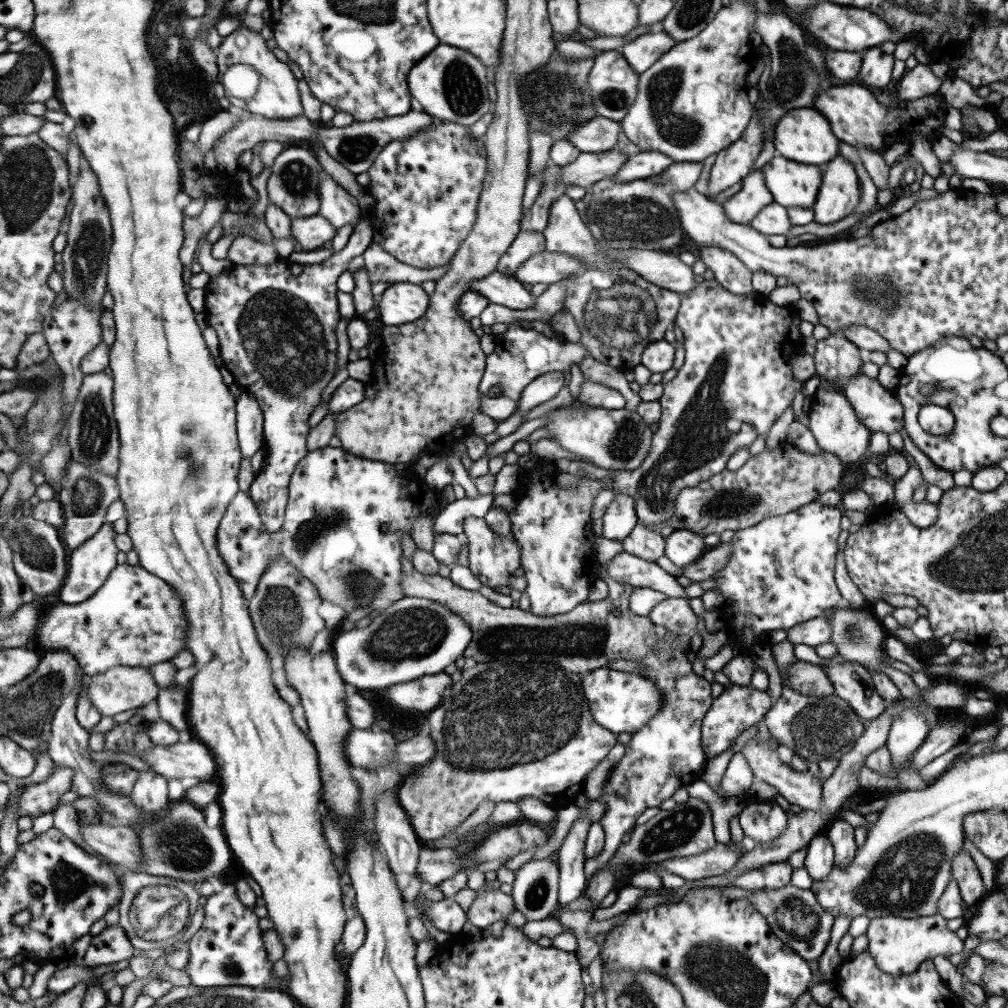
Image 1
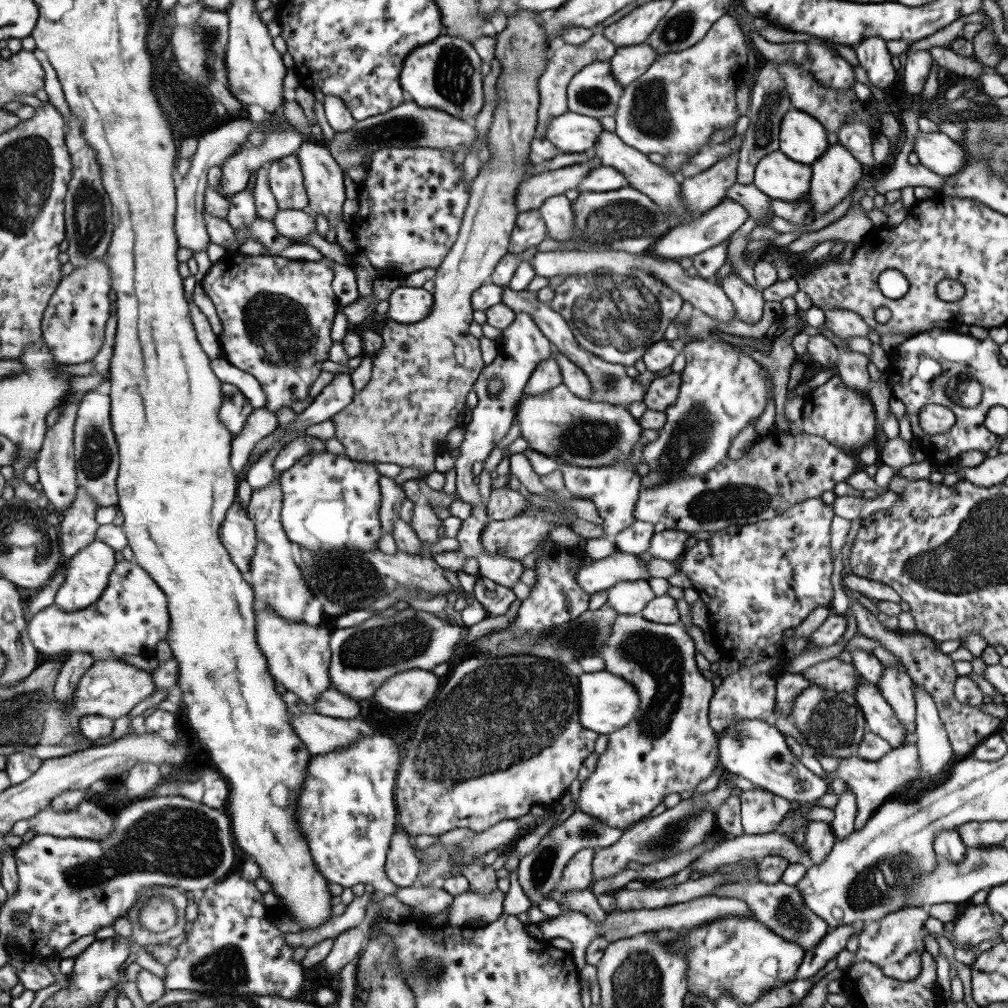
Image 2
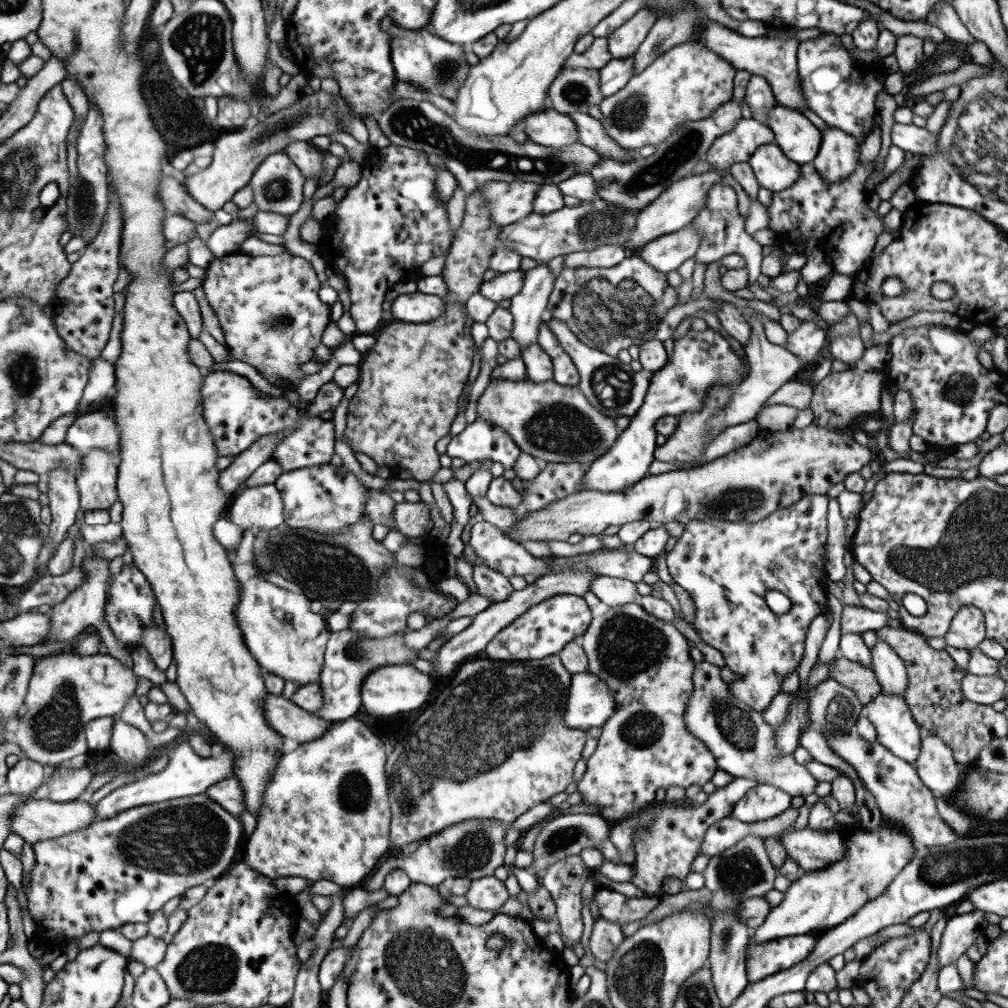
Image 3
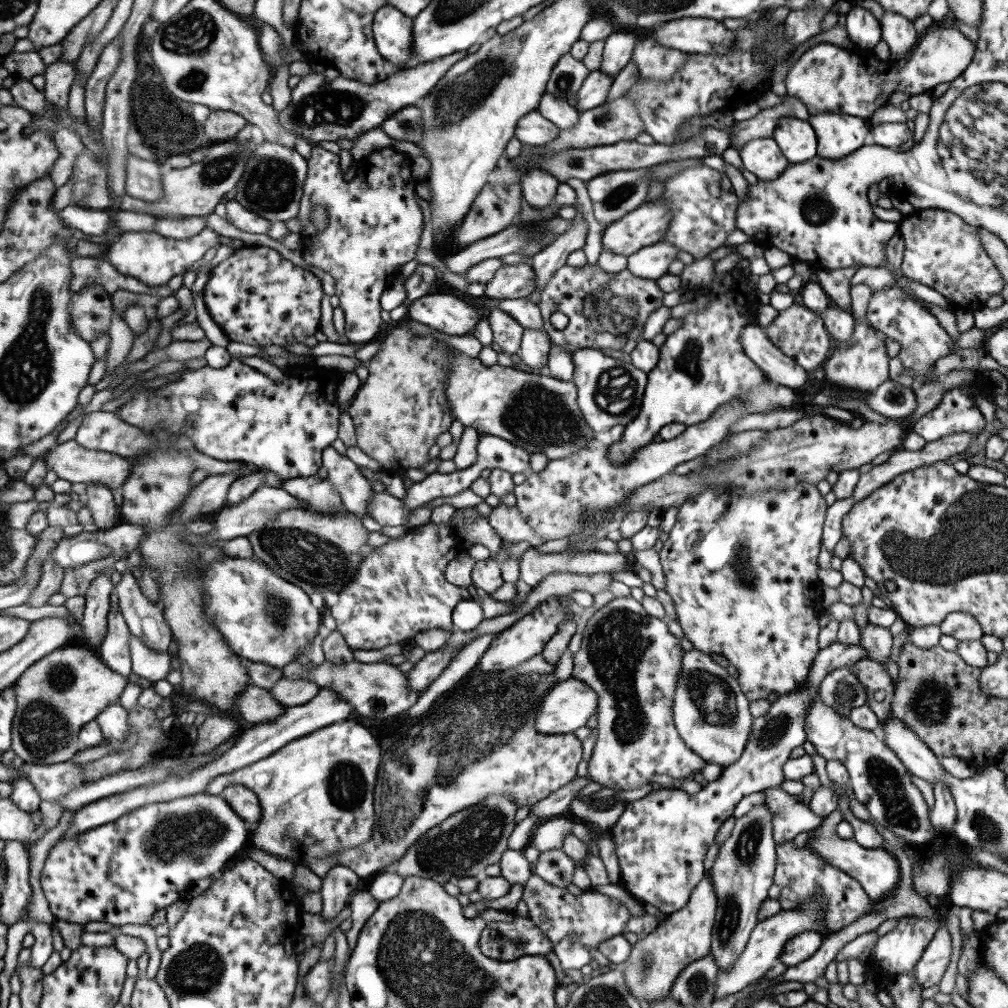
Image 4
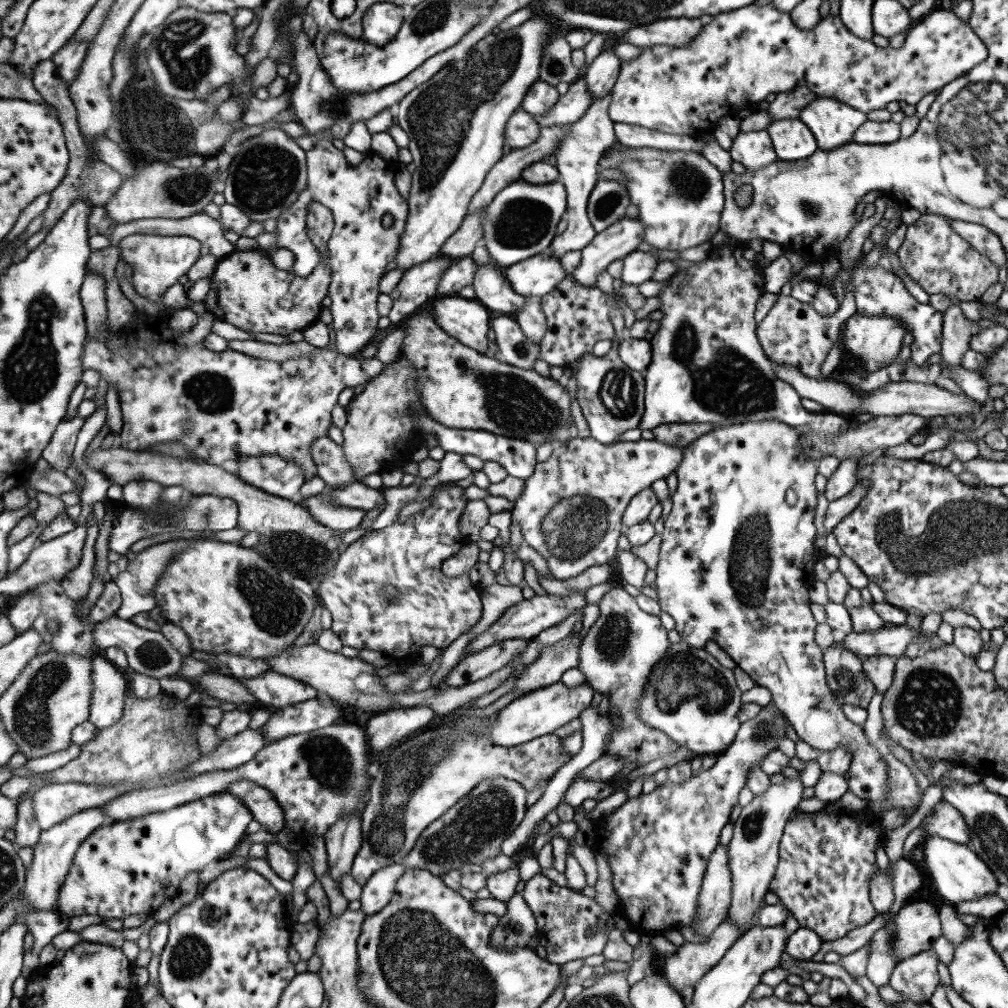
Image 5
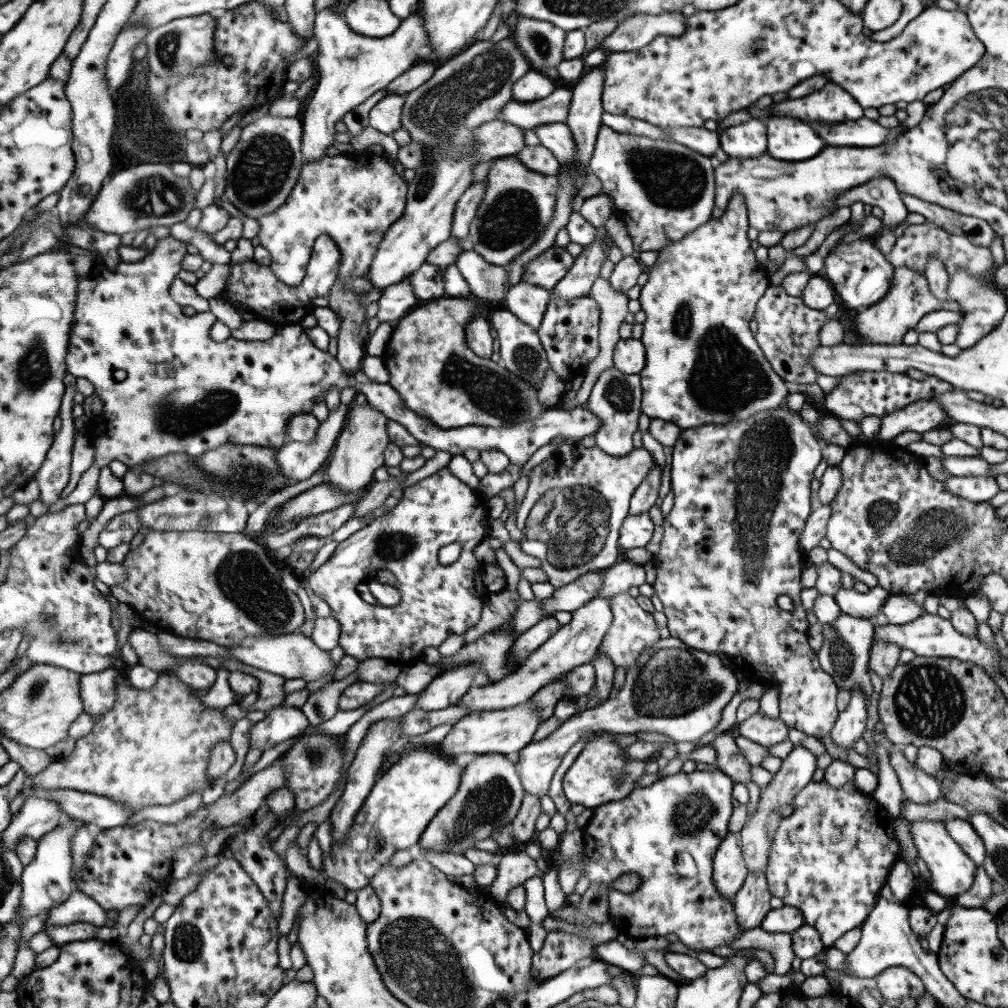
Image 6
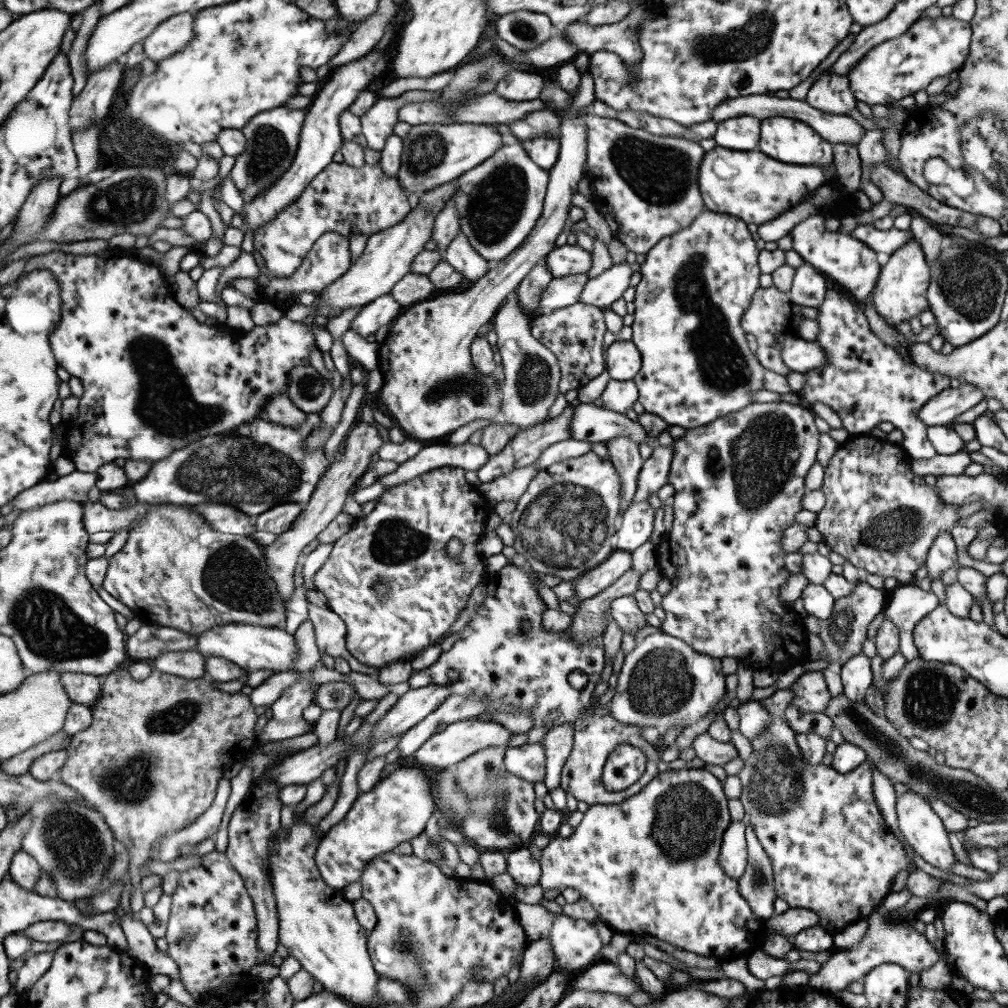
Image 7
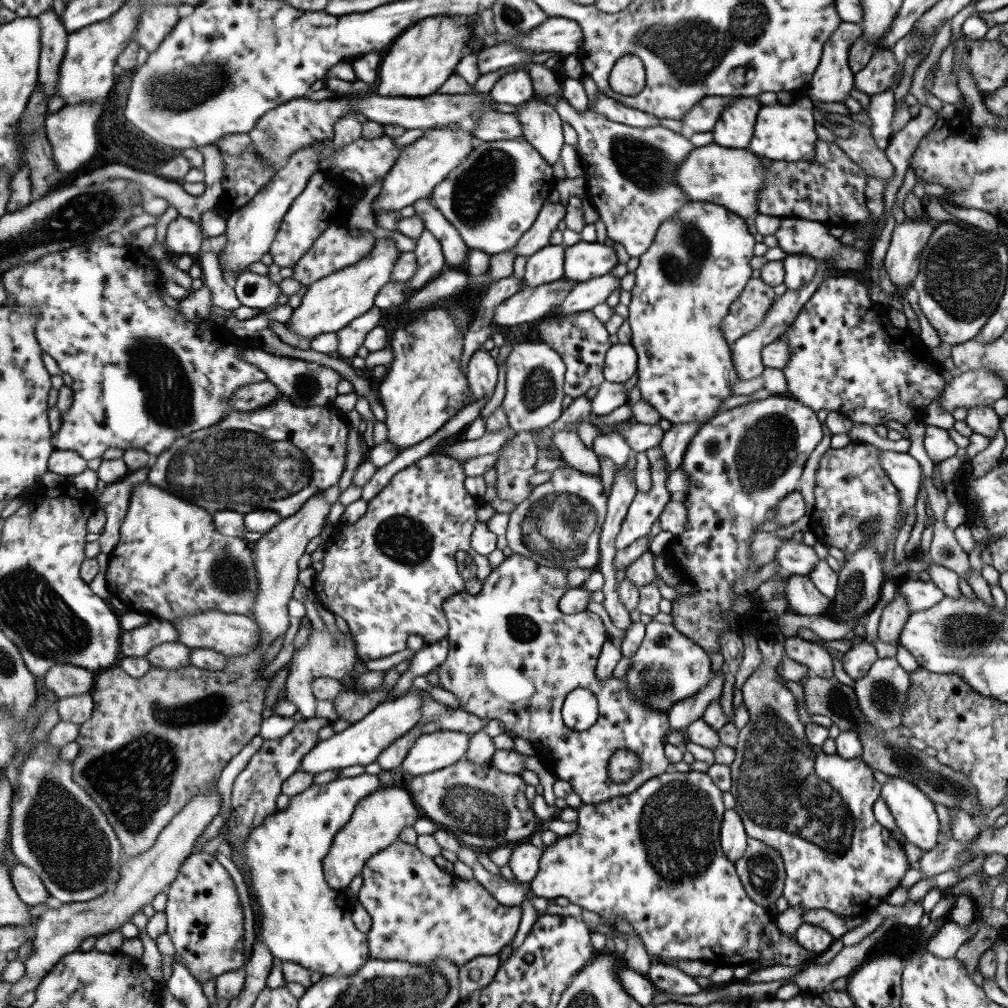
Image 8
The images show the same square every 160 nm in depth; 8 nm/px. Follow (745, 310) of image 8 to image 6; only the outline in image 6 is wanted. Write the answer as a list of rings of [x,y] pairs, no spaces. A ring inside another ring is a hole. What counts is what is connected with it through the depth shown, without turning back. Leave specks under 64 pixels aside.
[[[773,285],[768,286],[757,299],[753,317],[757,323],[754,339],[773,372],[786,384],[798,386],[813,383],[818,372],[808,360],[820,345],[818,332],[823,324],[829,322],[827,314],[805,306],[800,297],[787,296],[779,285]]]

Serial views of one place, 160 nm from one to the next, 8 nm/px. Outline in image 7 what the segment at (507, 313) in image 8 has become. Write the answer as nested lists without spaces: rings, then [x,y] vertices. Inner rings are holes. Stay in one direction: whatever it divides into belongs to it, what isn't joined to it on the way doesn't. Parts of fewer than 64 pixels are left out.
[[[585,273],[565,275],[552,278],[540,294],[538,305],[533,314],[549,314],[556,308],[571,306],[578,301],[583,285],[589,277]]]

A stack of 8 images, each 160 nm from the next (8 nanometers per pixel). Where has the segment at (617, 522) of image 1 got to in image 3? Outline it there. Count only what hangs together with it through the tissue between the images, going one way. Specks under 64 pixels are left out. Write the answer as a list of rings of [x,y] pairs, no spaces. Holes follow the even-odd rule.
[[[711,328],[705,331],[689,329],[683,337],[673,339],[673,353],[671,359],[656,370],[648,380],[643,402],[637,412],[631,416],[630,423],[625,430],[618,433],[611,449],[599,455],[587,468],[581,478],[583,491],[598,491],[613,493],[631,487],[635,482],[648,474],[655,444],[655,421],[662,416],[678,417],[681,413],[698,411],[702,400],[706,397],[706,390],[719,385],[739,384],[746,377],[743,363],[731,351],[729,344],[717,331]]]

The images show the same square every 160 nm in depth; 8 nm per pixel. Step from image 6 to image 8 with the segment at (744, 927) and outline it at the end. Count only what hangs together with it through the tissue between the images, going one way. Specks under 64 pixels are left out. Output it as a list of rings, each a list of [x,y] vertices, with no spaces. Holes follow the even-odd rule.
[[[747,837],[743,856],[734,862],[745,894],[765,909],[782,895],[784,870],[781,855],[761,841]]]

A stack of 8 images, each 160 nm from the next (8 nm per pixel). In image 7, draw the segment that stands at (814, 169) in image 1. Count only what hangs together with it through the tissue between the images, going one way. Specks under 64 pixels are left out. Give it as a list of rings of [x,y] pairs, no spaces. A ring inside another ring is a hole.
[[[740,115],[717,122],[713,140],[724,149],[747,151],[757,149],[759,134],[759,120]]]

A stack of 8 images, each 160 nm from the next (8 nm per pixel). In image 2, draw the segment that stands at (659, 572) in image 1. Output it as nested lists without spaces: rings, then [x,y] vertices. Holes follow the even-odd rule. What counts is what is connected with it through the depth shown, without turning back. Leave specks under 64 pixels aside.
[[[621,551],[611,553],[600,561],[585,563],[576,572],[577,586],[587,595],[599,590],[607,591],[621,581],[648,579],[643,560]]]

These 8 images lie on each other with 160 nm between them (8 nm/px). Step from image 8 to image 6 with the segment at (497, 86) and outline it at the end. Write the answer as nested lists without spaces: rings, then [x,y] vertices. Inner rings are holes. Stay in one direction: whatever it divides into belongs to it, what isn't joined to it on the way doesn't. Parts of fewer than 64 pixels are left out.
[[[529,70],[511,85],[511,98],[520,103],[533,102],[553,92],[553,80],[538,71]]]

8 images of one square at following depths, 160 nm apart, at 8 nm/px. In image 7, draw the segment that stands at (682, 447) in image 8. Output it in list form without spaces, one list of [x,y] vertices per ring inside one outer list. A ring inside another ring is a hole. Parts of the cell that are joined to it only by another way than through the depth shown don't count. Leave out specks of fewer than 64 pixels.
[[[672,444],[669,447],[655,446],[649,458],[645,460],[637,476],[637,488],[633,503],[646,502],[649,495],[656,495],[657,490],[667,483],[669,466],[673,458]]]

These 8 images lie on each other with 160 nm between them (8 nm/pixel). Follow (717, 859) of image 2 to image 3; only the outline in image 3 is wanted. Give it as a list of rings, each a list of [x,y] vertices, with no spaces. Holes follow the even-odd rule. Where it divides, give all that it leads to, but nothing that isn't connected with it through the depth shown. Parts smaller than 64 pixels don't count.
[[[834,827],[829,832],[791,828],[780,834],[780,844],[786,858],[797,864],[801,873],[825,868],[843,856],[845,832]]]

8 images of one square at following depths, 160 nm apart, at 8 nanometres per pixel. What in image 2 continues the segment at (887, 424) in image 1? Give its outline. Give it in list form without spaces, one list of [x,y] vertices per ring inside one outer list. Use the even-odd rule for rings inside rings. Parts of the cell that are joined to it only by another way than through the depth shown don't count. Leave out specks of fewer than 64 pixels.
[[[839,351],[834,373],[847,388],[867,394],[870,387],[866,367],[869,360],[861,353]]]

